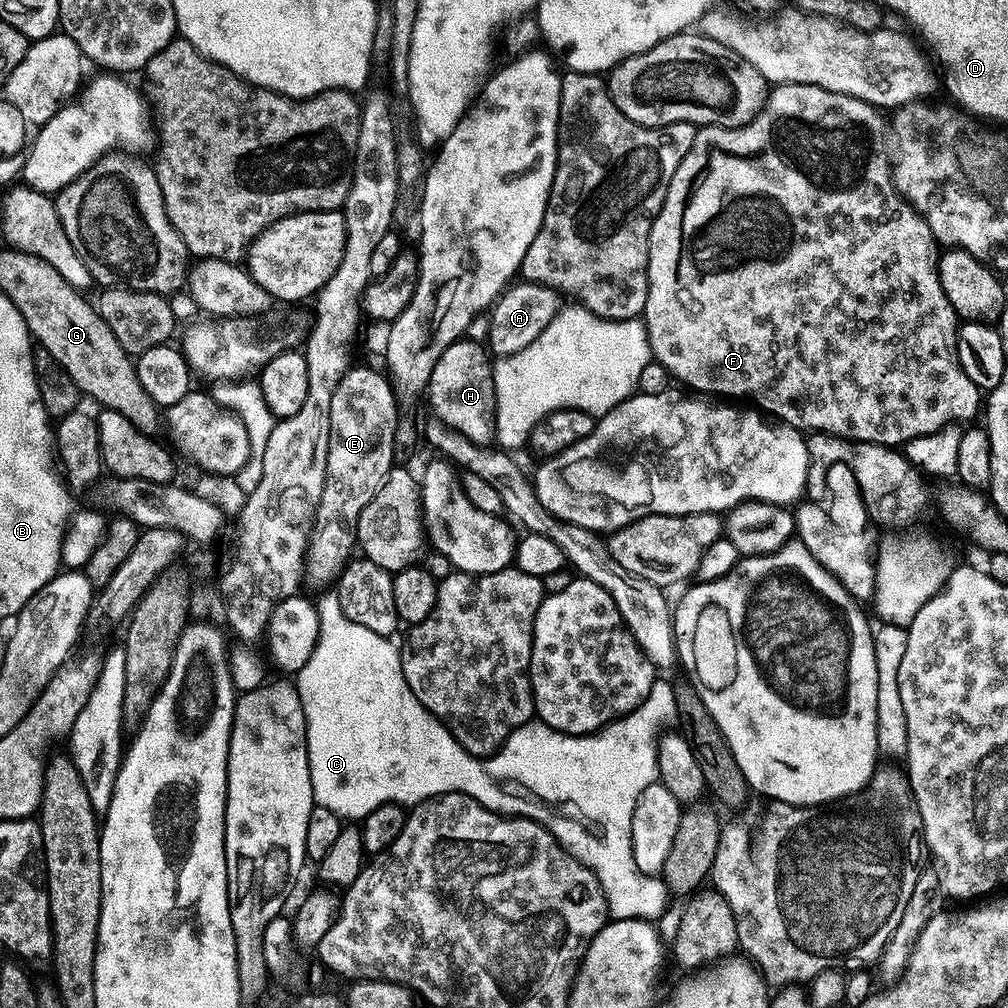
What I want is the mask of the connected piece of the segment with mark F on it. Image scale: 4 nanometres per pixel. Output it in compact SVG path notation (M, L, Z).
M778 84L769 91L764 107L750 123L737 128L723 128L713 124L697 127L696 137L686 154L686 158L682 158L682 162L678 162L678 170L674 170L674 178L670 178L670 186L666 190L662 210L658 210L658 214L652 219L650 238L648 239L648 293L646 294L646 306L642 313L642 319L650 342L652 360L664 367L673 381L681 380L685 384L685 386L683 385L685 389L696 394L711 394L716 398L735 398L740 402L751 402L761 413L788 424L791 428L799 428L805 434L825 432L827 436L840 436L843 440L862 444L903 446L919 436L929 436L949 426L960 426L965 422L975 421L972 419L979 412L981 415L982 390L978 386L974 386L974 382L970 382L970 378L966 378L966 370L962 370L962 366L958 362L958 354L956 353L958 317L954 306L950 306L950 298L946 298L946 294L942 290L942 282L938 278L938 242L932 236L927 222L896 189L894 160L891 155L888 157L890 124L886 116L884 120L884 116L885 113L881 109L853 96L822 90L818 86Z

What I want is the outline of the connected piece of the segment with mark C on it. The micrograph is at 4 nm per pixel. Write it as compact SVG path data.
M328 590L320 597L315 597L316 613L320 622L320 637L314 648L314 654L302 666L298 673L298 691L304 702L304 716L308 720L308 757L310 758L310 782L312 783L313 801L321 808L330 809L335 816L339 816L344 822L362 822L374 810L387 804L397 804L399 806L415 806L421 804L424 800L429 800L442 794L451 792L461 792L470 798L474 798L483 808L488 808L492 812L501 813L509 818L523 818L525 820L537 820L558 843L564 847L569 854L578 858L580 862L586 865L595 873L600 880L600 885L604 890L604 897L608 903L608 914L613 920L646 920L649 922L659 921L659 916L668 908L668 899L670 893L668 885L659 877L651 877L642 874L638 870L638 862L634 862L632 853L632 819L634 818L634 806L646 790L646 786L657 783L658 773L656 770L656 746L658 743L658 731L656 724L660 724L664 719L675 717L676 715L676 688L668 685L664 678L657 678L654 686L650 686L650 694L638 705L630 714L620 716L593 732L591 736L567 736L565 732L554 730L550 726L541 724L539 719L533 718L524 724L518 730L506 738L506 742L492 753L483 758L472 756L462 747L456 739L452 737L452 732L414 698L414 690L406 682L406 674L402 674L402 662L400 661L400 648L392 645L389 637L382 634L374 634L374 630L366 630L366 626L358 626L358 622L350 622L342 610L342 602L336 597L335 591Z

